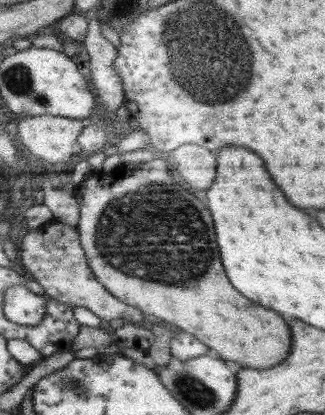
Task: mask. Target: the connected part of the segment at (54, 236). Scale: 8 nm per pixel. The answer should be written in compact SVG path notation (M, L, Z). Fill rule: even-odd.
M53 219L38 229L29 229L19 242L18 268L36 279L44 288L46 296L70 308L87 308L108 322L120 318L134 325L146 325L141 310L117 299L98 282L86 260L76 228Z

